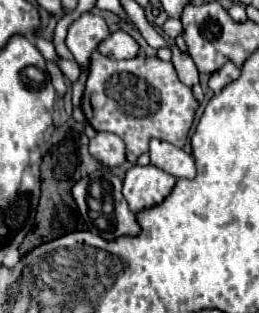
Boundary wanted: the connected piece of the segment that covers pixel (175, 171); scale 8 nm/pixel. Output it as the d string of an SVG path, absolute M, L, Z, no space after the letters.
M162 139L150 141L150 161L154 167L174 175L174 177L184 177L184 179L194 179L196 167L192 155L188 155L184 149L178 149Z

